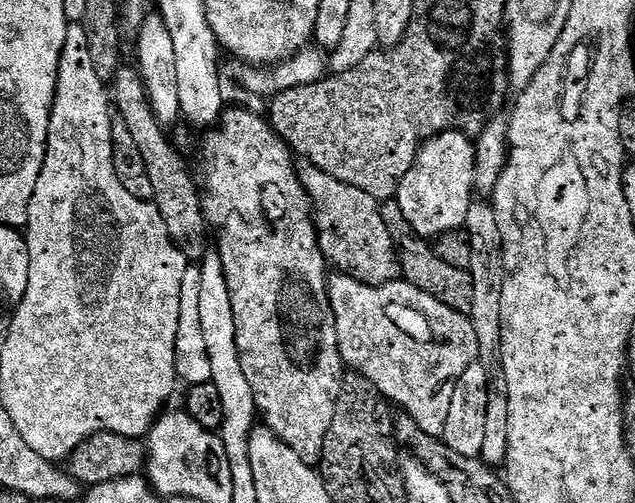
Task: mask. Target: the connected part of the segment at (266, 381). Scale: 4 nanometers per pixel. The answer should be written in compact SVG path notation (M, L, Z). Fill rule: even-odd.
M230 106L222 114L219 120L219 128L208 132L209 140L201 147L201 163L205 166L205 183L203 179L203 210L205 222L210 228L217 230L217 243L215 250L219 253L223 261L223 273L227 277L227 289L231 293L231 309L235 309L235 337L237 338L237 348L239 349L239 361L243 365L243 374L247 376L247 381L251 385L251 393L255 393L255 401L260 418L264 426L279 437L303 461L310 465L317 465L321 462L321 450L323 441L327 437L327 429L331 429L331 420L335 418L335 405L339 397L341 388L341 376L343 374L343 364L339 353L339 341L335 333L335 317L331 309L329 300L329 277L327 264L321 246L317 240L317 226L313 223L313 208L309 202L309 195L305 192L305 187L297 176L297 164L295 156L290 151L289 146L277 136L273 129L273 124L268 118L256 115L253 111L244 111L241 107Z

